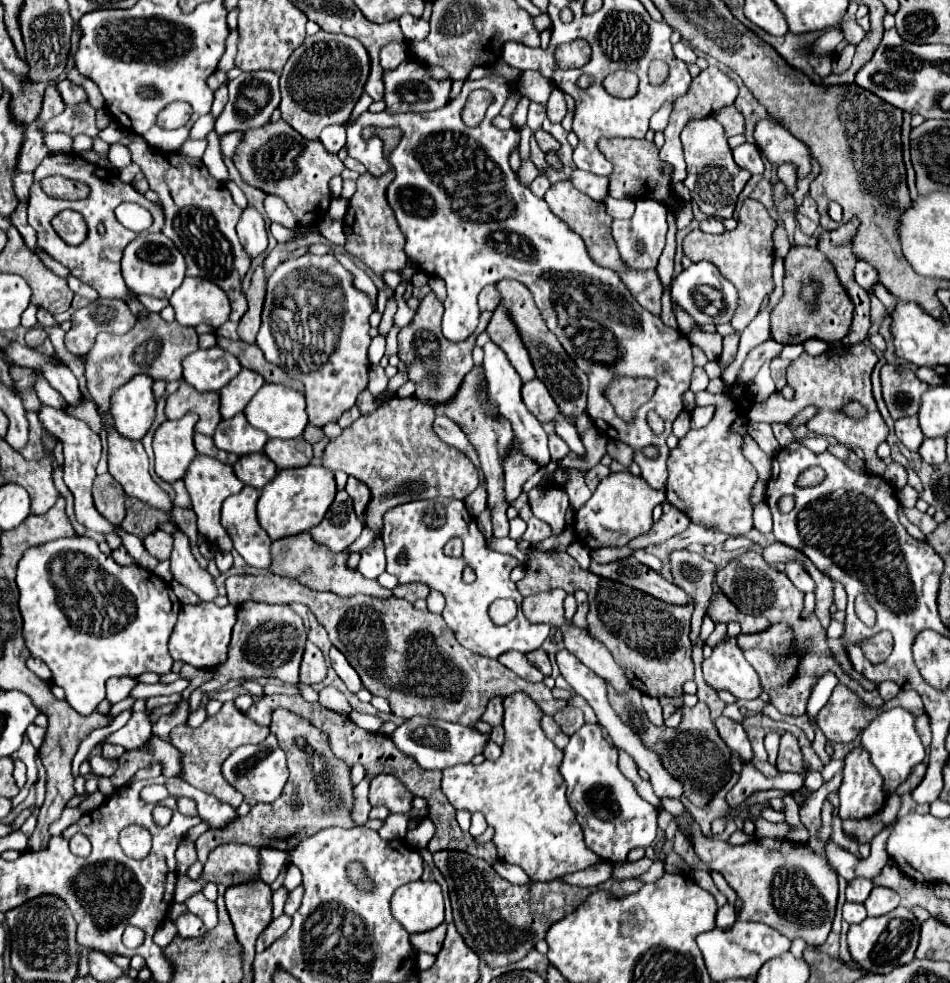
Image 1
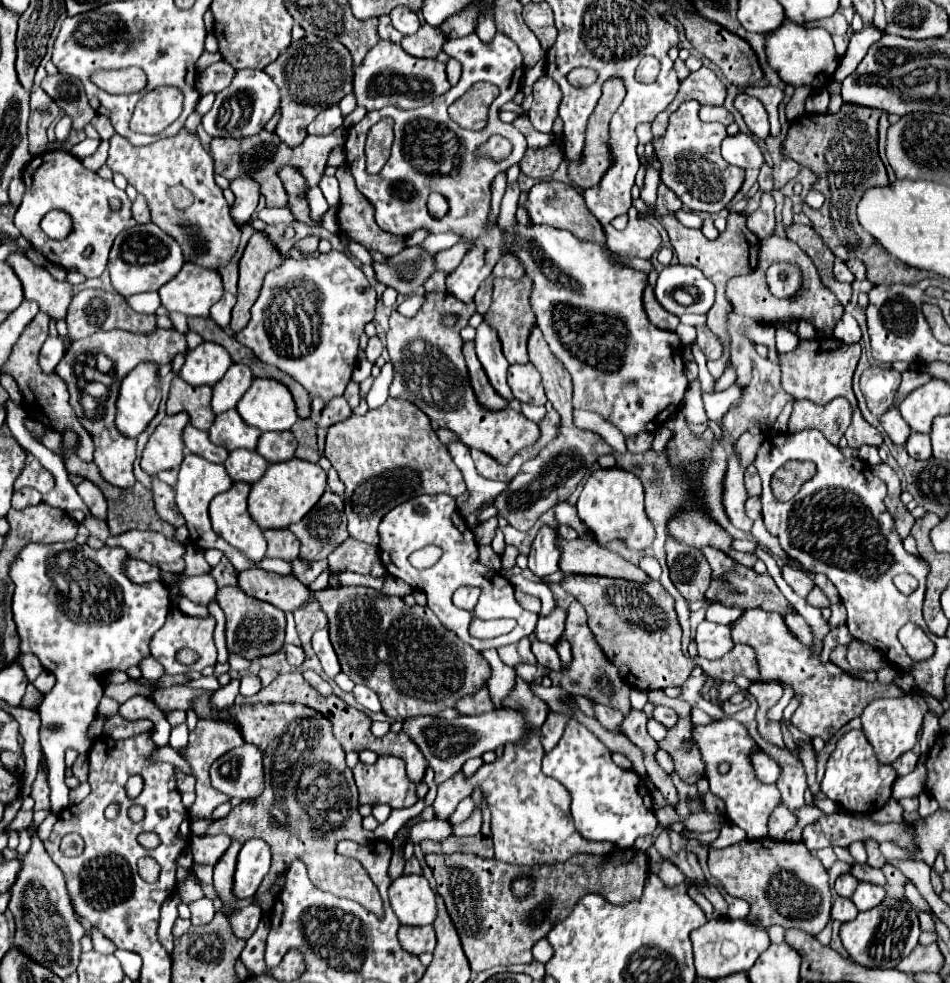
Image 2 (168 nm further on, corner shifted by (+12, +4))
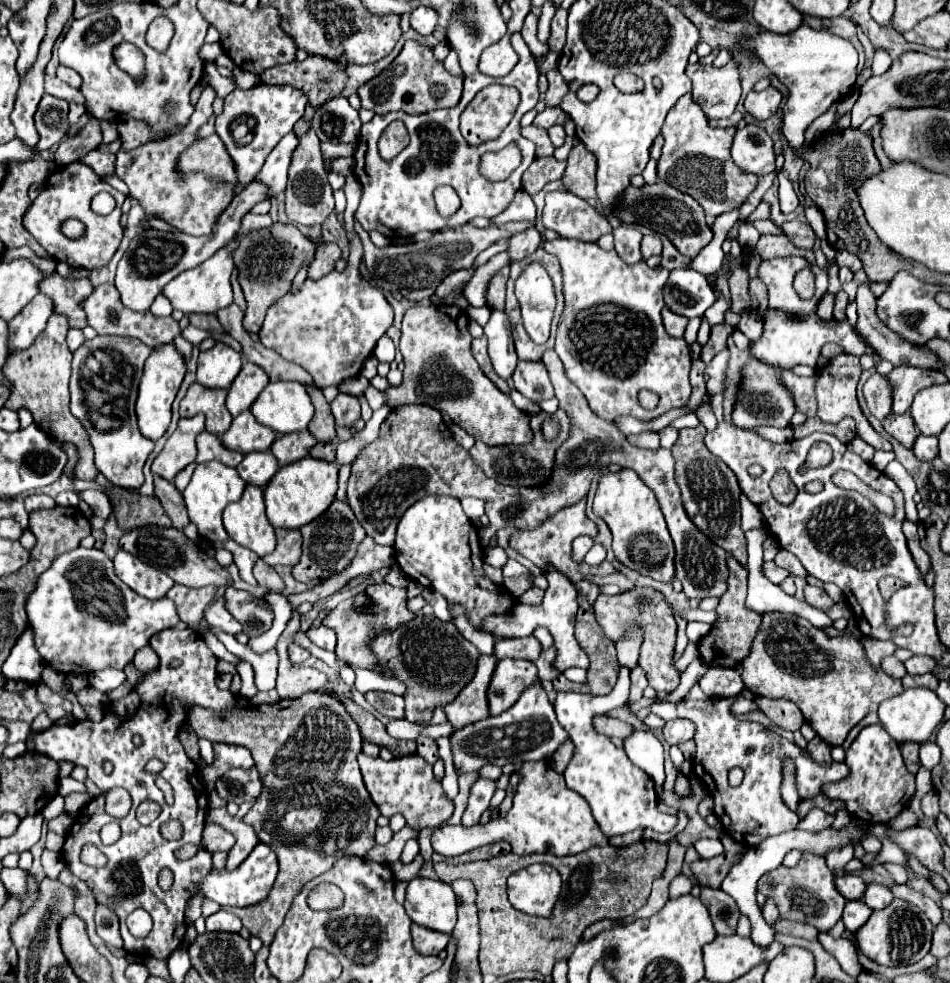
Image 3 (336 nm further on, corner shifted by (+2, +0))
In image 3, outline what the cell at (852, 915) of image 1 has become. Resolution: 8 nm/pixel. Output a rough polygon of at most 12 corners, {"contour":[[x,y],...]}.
{"contour":[[863,900],[847,902],[843,910],[845,928],[855,932],[871,916]]}

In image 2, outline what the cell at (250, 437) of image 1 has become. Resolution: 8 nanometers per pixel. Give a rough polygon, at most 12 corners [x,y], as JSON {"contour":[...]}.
{"contour":[[227,410],[209,428],[209,440],[229,452],[255,450],[261,430]]}

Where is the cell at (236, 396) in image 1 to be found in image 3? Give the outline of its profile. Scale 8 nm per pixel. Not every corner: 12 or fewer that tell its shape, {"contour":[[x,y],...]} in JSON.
{"contour":[[245,362],[227,394],[227,410],[237,416],[251,408],[269,376]]}

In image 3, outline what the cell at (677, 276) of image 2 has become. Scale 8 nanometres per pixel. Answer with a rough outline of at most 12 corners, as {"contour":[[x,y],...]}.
{"contour":[[691,268],[671,270],[665,306],[687,318],[715,302],[707,278]]}

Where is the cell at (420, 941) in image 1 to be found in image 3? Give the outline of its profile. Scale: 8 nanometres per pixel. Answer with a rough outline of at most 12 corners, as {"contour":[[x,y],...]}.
{"contour":[[411,924],[415,950],[423,956],[443,952],[447,934]]}

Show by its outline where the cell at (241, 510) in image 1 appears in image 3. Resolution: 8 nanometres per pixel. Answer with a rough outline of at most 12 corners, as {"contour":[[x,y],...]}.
{"contour":[[247,486],[223,512],[227,534],[265,556],[275,530],[265,516],[263,488]]}

